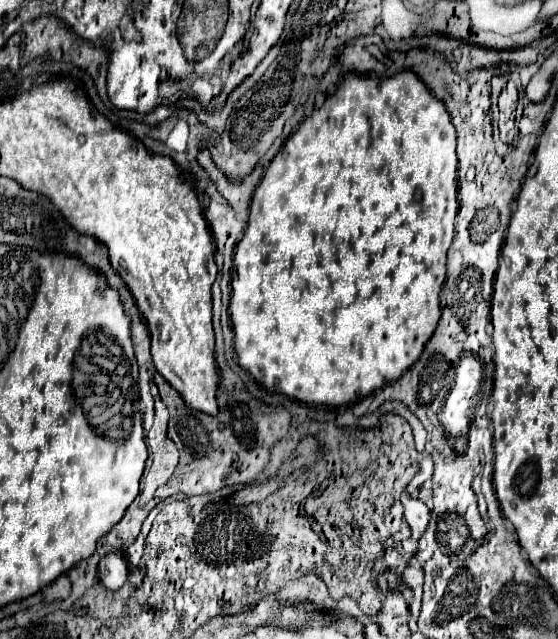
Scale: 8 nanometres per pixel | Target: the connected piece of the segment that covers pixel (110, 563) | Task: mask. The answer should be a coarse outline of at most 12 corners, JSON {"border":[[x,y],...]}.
{"border":[[121,553],[101,559],[99,581],[121,589],[129,567]]}

